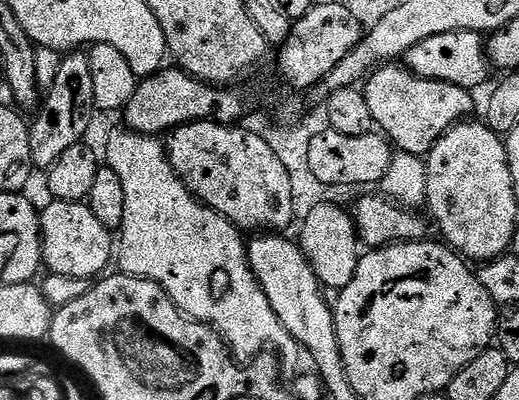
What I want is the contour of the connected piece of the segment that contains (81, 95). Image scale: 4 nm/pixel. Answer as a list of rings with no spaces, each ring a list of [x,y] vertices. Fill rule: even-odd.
[[[69,54],[62,59],[55,82],[44,93],[37,118],[31,122],[31,162],[34,169],[47,170],[59,162],[71,146],[82,143],[89,132],[89,115],[94,115],[91,66],[88,55]]]

